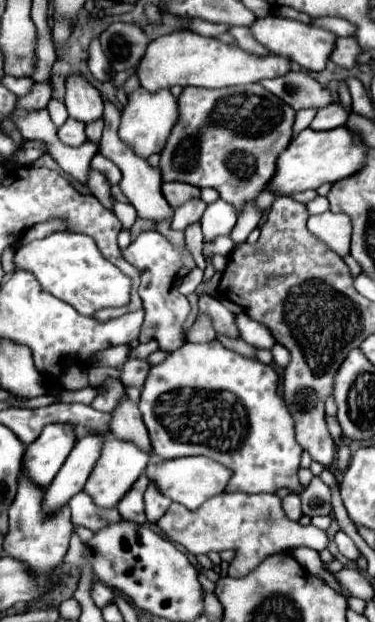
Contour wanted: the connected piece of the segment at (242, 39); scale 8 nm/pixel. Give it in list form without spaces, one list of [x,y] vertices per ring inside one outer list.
[[[233,26],[233,28],[229,30],[229,34],[237,38],[237,44],[239,44],[241,50],[245,50],[245,52],[249,52],[249,54],[255,54],[255,56],[263,56],[263,54],[267,56],[267,54],[269,54],[269,50],[263,48],[263,46],[251,36],[249,28],[245,28],[245,26]]]

